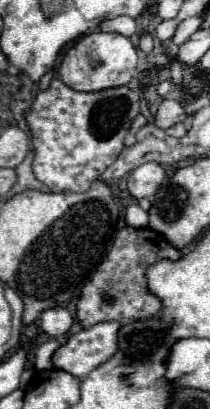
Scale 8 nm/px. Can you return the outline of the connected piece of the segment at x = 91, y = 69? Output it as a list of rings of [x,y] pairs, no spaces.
[[[92,32],[88,36],[82,36],[72,48],[66,50],[60,64],[60,80],[78,92],[100,92],[106,88],[126,86],[136,72],[136,60],[138,52],[130,38],[122,34]]]

